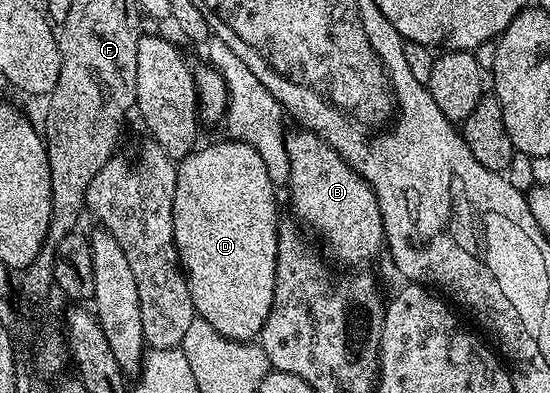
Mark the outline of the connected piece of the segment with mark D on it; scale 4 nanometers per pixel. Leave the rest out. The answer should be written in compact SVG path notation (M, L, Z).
M226 142L200 146L178 164L177 189L173 197L173 237L196 316L209 321L217 333L246 343L258 340L273 305L281 214L275 204L277 184L269 177L257 149L244 143Z

